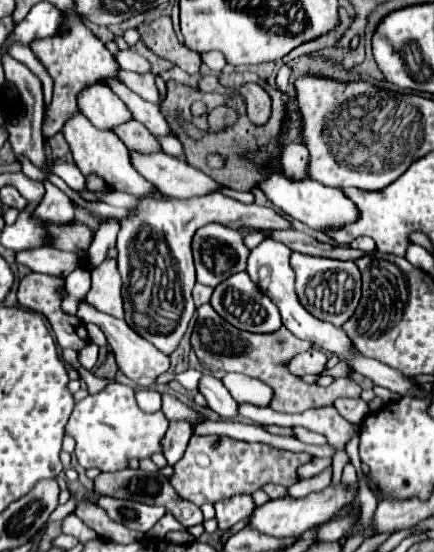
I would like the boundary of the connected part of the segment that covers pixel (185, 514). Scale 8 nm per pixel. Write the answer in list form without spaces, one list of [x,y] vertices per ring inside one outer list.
[[[122,470],[122,472],[108,472],[108,474],[100,474],[98,478],[94,478],[94,492],[98,496],[110,496],[110,498],[122,498],[122,500],[134,500],[134,502],[142,502],[142,504],[152,504],[152,506],[164,506],[182,526],[196,526],[202,524],[202,510],[180,498],[176,494],[176,490],[172,488],[170,480],[164,478],[160,472],[144,472],[144,470]]]

